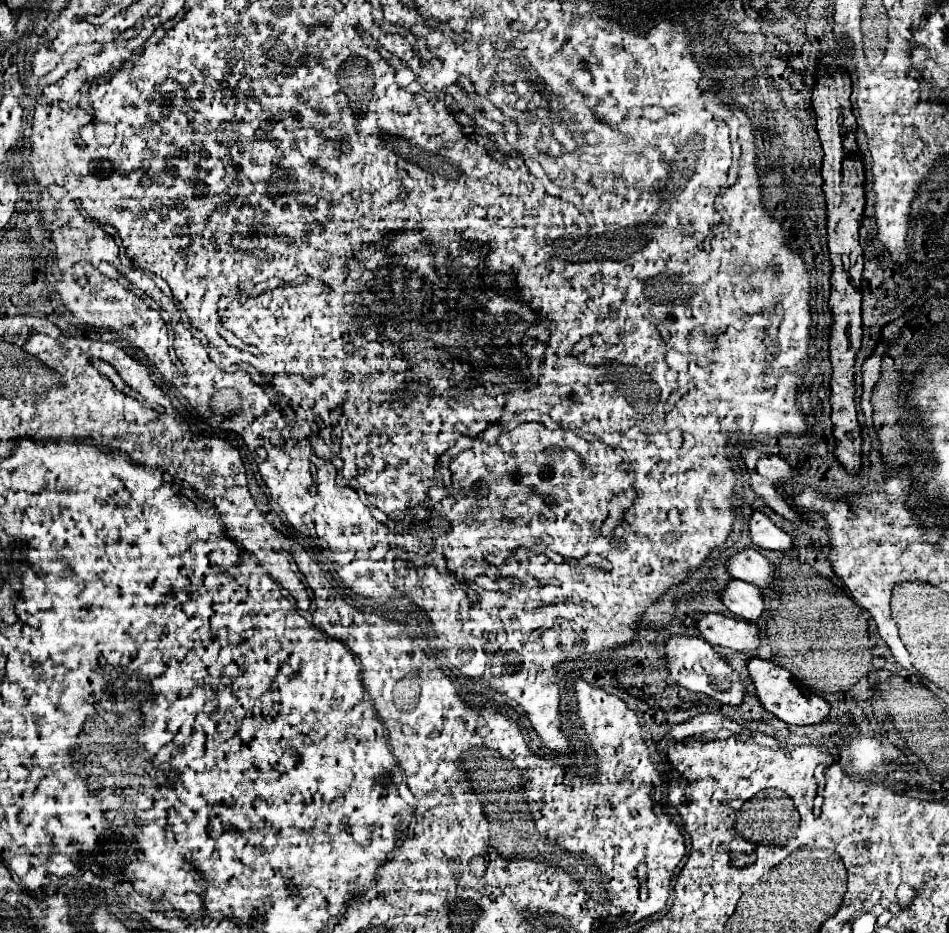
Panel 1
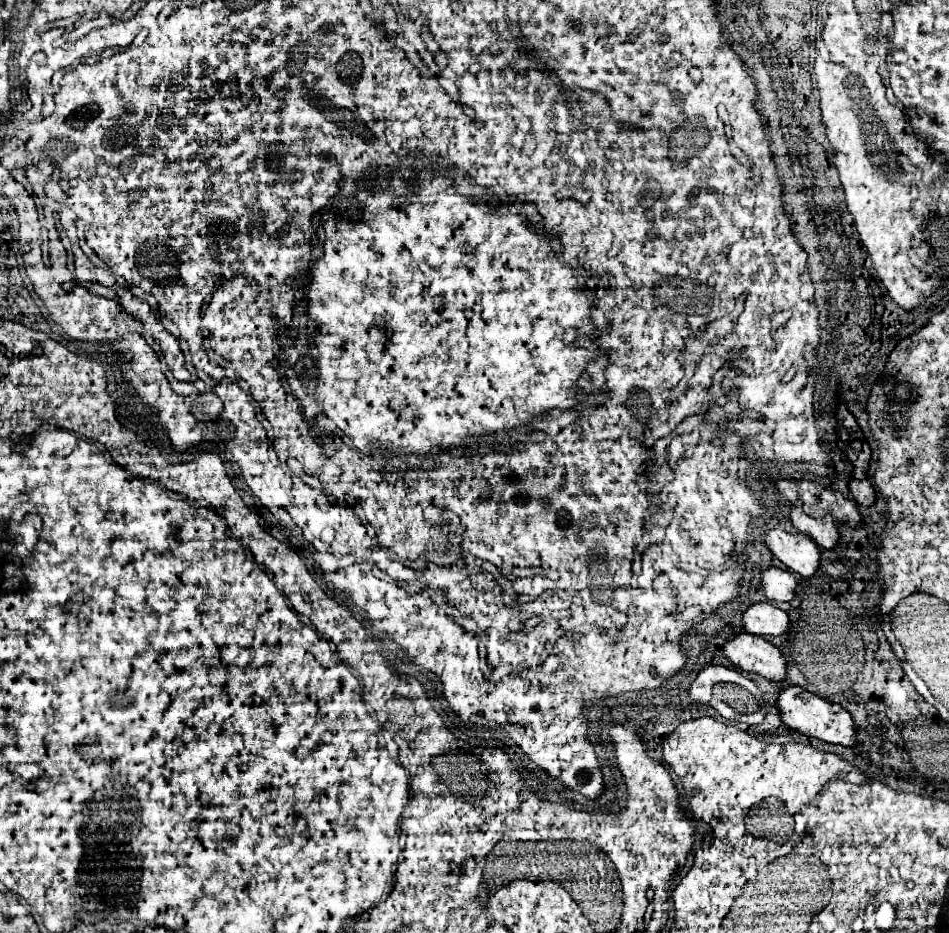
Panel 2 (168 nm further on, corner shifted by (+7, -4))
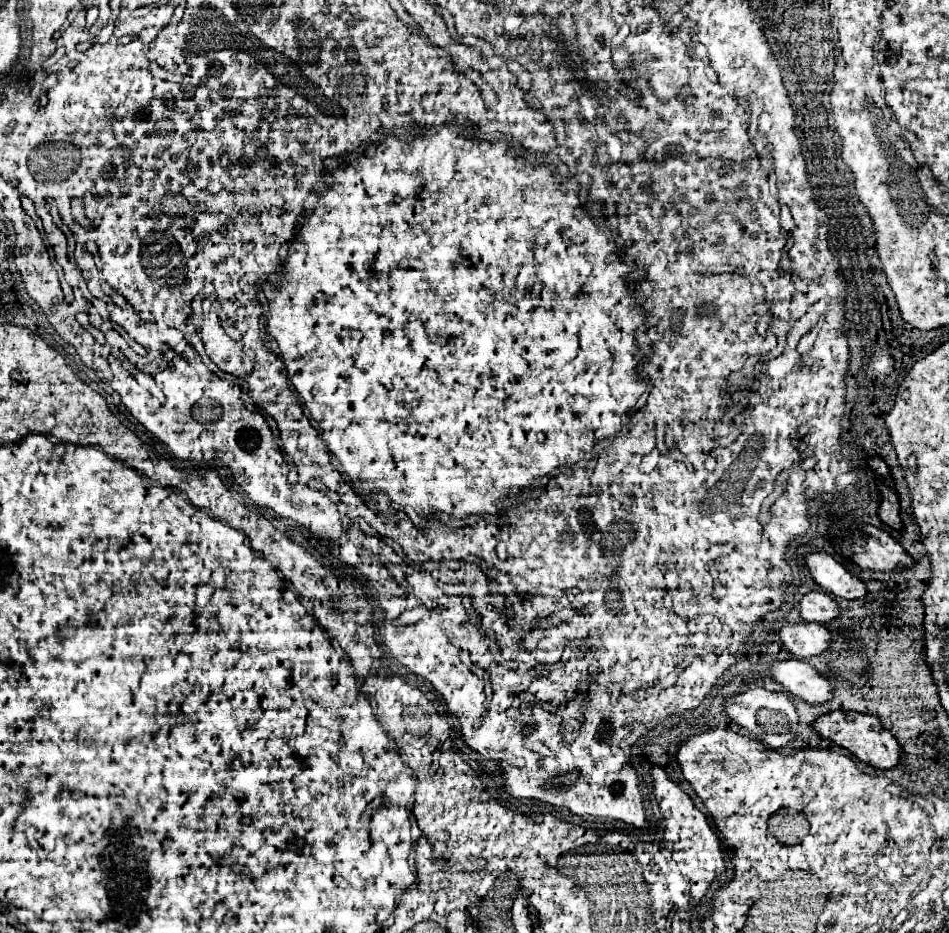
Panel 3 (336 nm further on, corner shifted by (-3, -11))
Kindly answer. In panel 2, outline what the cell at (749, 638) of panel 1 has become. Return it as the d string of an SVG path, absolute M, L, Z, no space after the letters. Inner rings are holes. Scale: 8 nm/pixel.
M740 633L726 641L724 655L746 673L756 673L774 683L788 681L788 661L784 659L782 651L764 637Z

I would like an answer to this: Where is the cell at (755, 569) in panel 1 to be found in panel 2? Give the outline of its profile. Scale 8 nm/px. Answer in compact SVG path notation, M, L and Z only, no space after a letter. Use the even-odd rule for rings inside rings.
M766 569L762 577L762 589L766 591L770 601L788 603L796 599L800 587L800 579L794 573L782 571L782 569Z

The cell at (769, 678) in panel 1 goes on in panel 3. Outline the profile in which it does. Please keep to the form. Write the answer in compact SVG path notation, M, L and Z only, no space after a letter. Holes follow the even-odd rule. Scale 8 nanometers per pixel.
M836 710L836 712L828 712L818 716L812 724L810 724L822 738L828 738L832 742L836 742L842 748L848 748L858 760L872 764L874 768L894 768L900 760L900 746L896 742L896 738L880 728L880 720L872 714L860 714L860 712L846 712L846 710Z

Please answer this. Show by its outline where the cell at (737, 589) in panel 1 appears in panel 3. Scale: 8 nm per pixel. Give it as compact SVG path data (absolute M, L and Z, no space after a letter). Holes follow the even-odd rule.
M800 622L800 624L786 624L776 632L782 644L796 656L796 658L810 658L816 656L830 646L830 632L826 626Z

